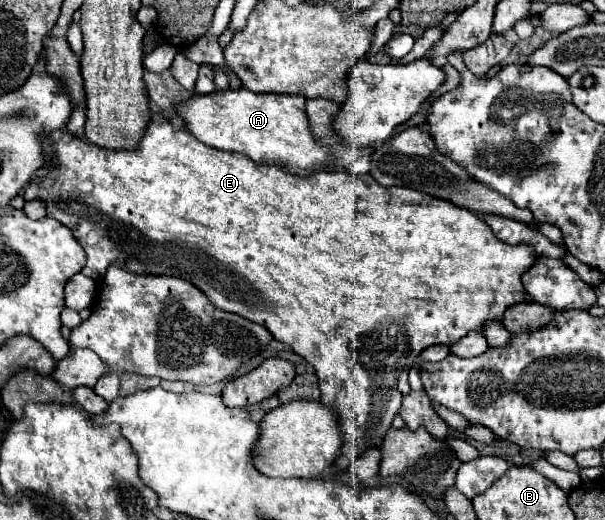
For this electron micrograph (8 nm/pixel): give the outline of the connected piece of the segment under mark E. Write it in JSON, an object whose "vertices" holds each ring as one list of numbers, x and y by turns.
{"vertices":[[155,113,139,143,139,149,135,151,101,149,79,137,69,137,69,143,67,139,59,139,55,141,55,147,57,167,45,173,45,177,31,181,31,185,27,185,25,189,25,199,43,199,47,203,47,213,51,213,51,217,73,231,75,239,83,245,87,253,87,263,81,273,91,277,93,281,101,281,109,263,121,263,133,273,175,275,199,287,215,307,239,313,241,317,247,317,249,321,267,327,277,341,289,345,297,355,313,365,319,377,321,405,335,411,335,415,339,417,339,429,345,433,347,445,343,445,341,455,333,461,333,473,349,469,369,447,381,447,393,417,399,413,403,395,409,393,409,383,401,383,399,375,405,375,407,369,415,365,423,349,431,345,451,345,465,337,469,331,477,331,483,335,485,321,503,321,503,313,509,307,517,303,533,303,531,295,521,283,521,275,535,263,531,247,511,247,495,239,487,223,483,223,483,219,479,219,475,213,409,187,383,187,375,183,369,173,353,175,349,171,315,171,307,177,293,175,277,165,259,165,245,155,211,149,209,145,195,139,189,131,173,131,171,123,163,115]]}

